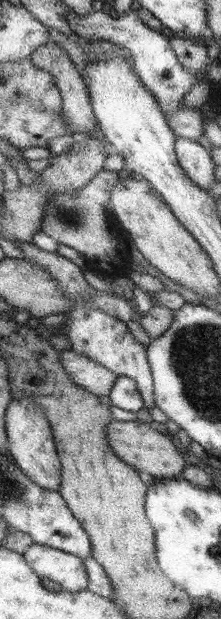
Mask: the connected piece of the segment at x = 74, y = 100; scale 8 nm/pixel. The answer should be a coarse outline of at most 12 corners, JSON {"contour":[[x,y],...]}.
{"contour":[[50,40],[29,57],[49,72],[72,132],[93,134],[98,124],[86,80],[70,55]]}

